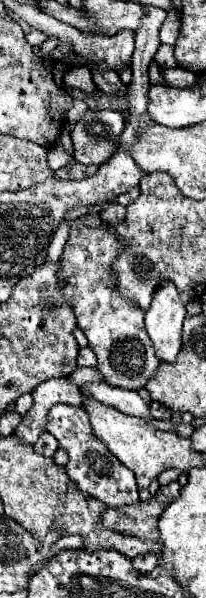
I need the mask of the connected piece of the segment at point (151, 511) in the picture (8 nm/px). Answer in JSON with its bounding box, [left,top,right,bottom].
[100,482,180,542]

